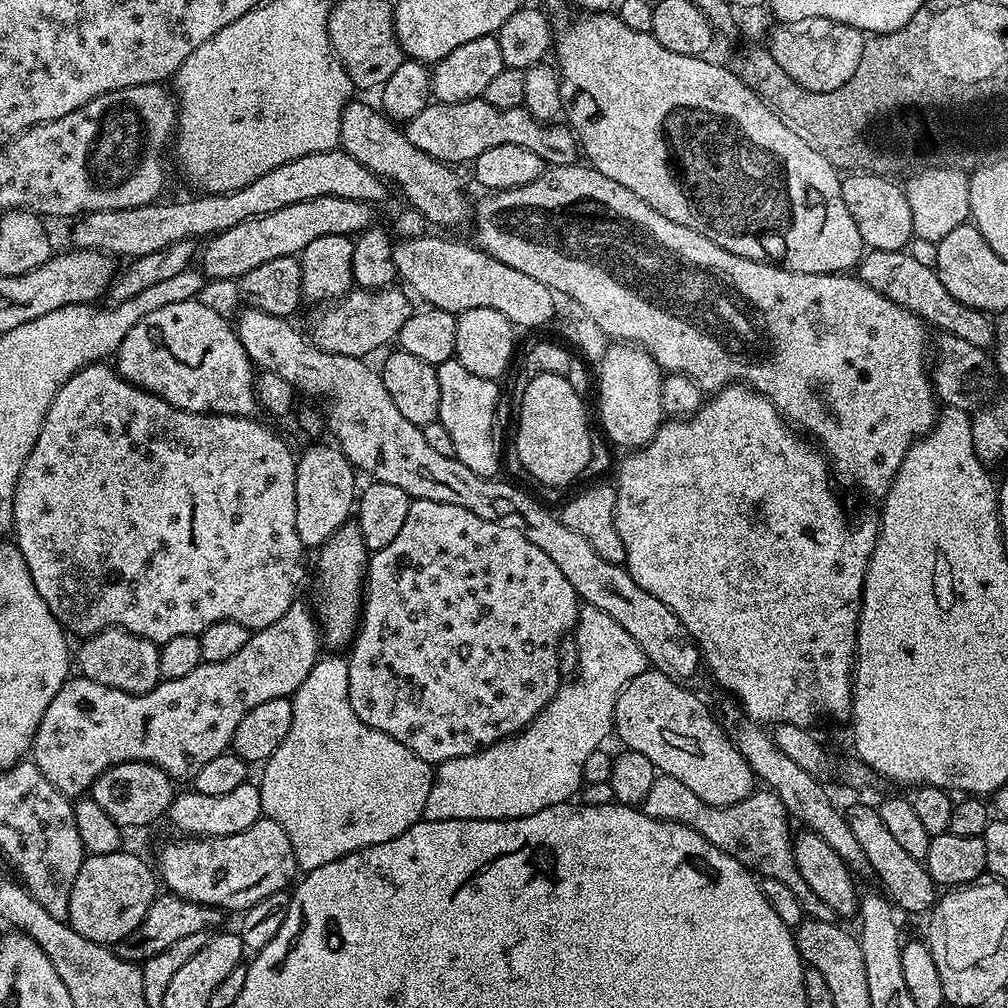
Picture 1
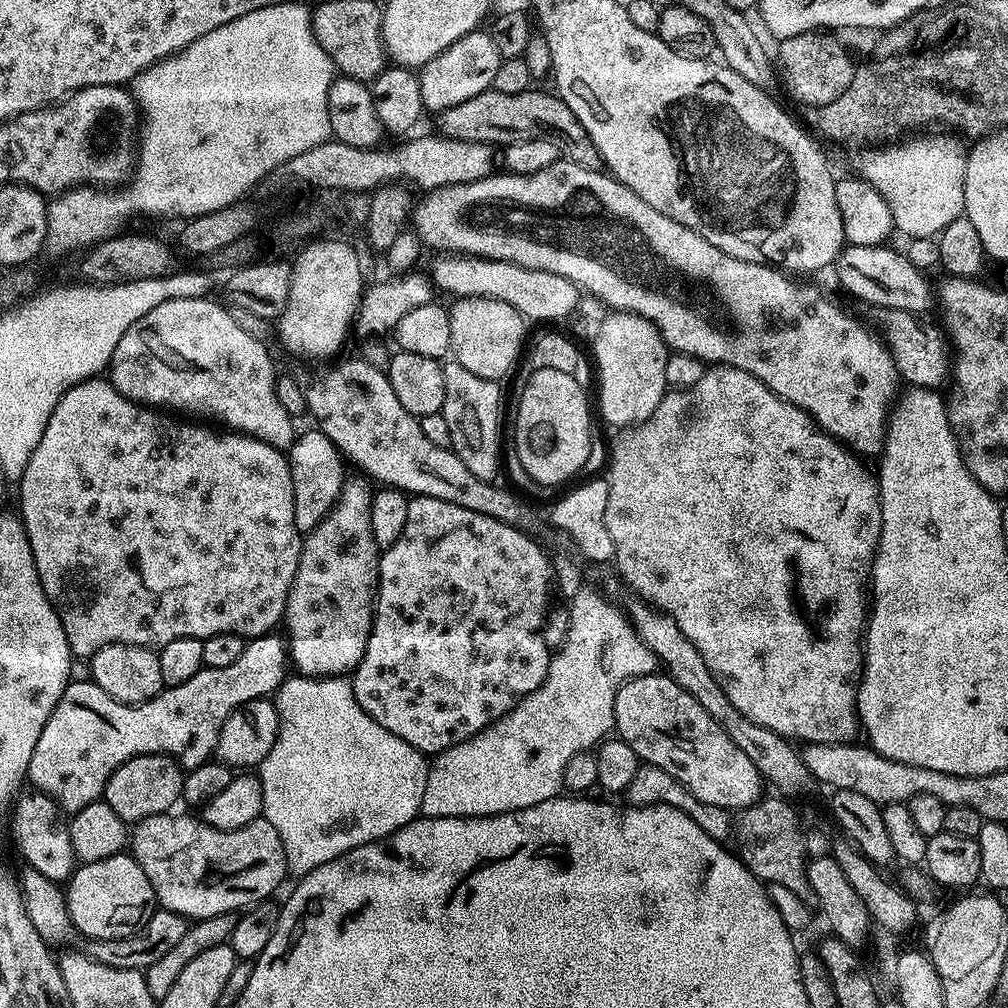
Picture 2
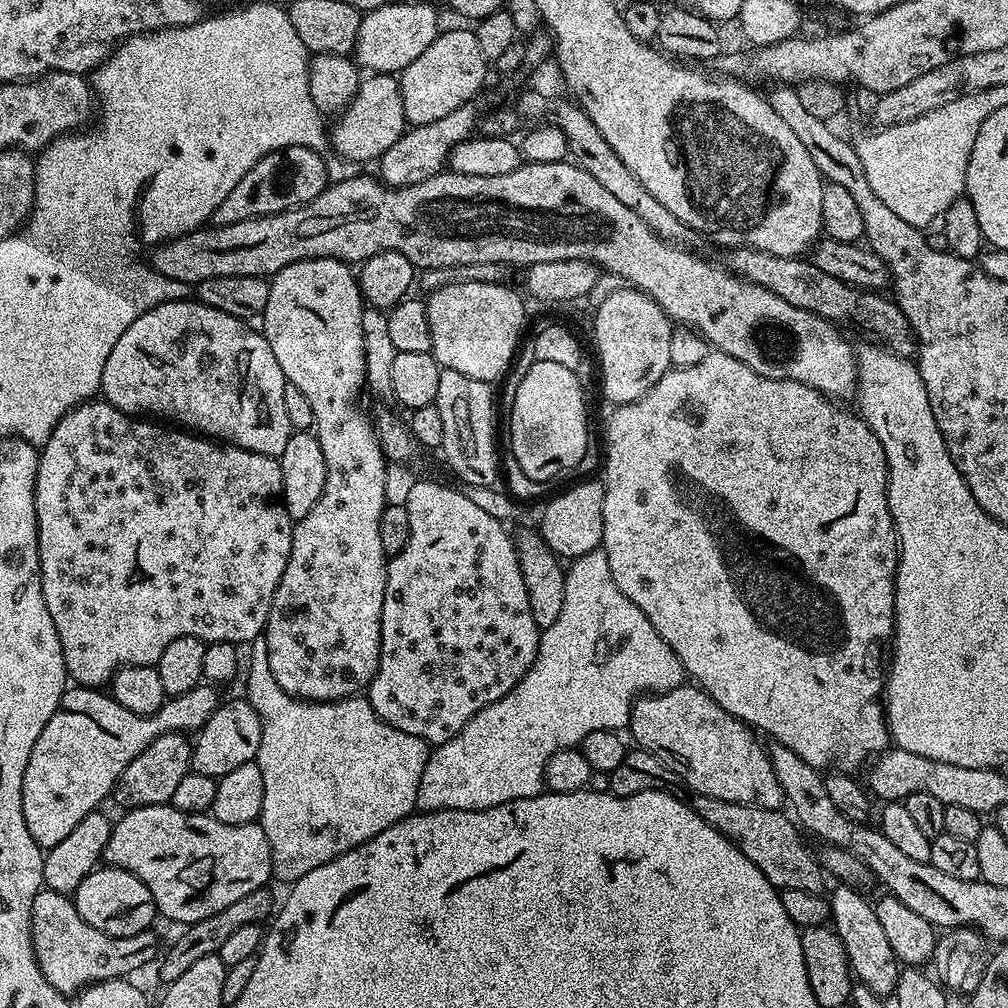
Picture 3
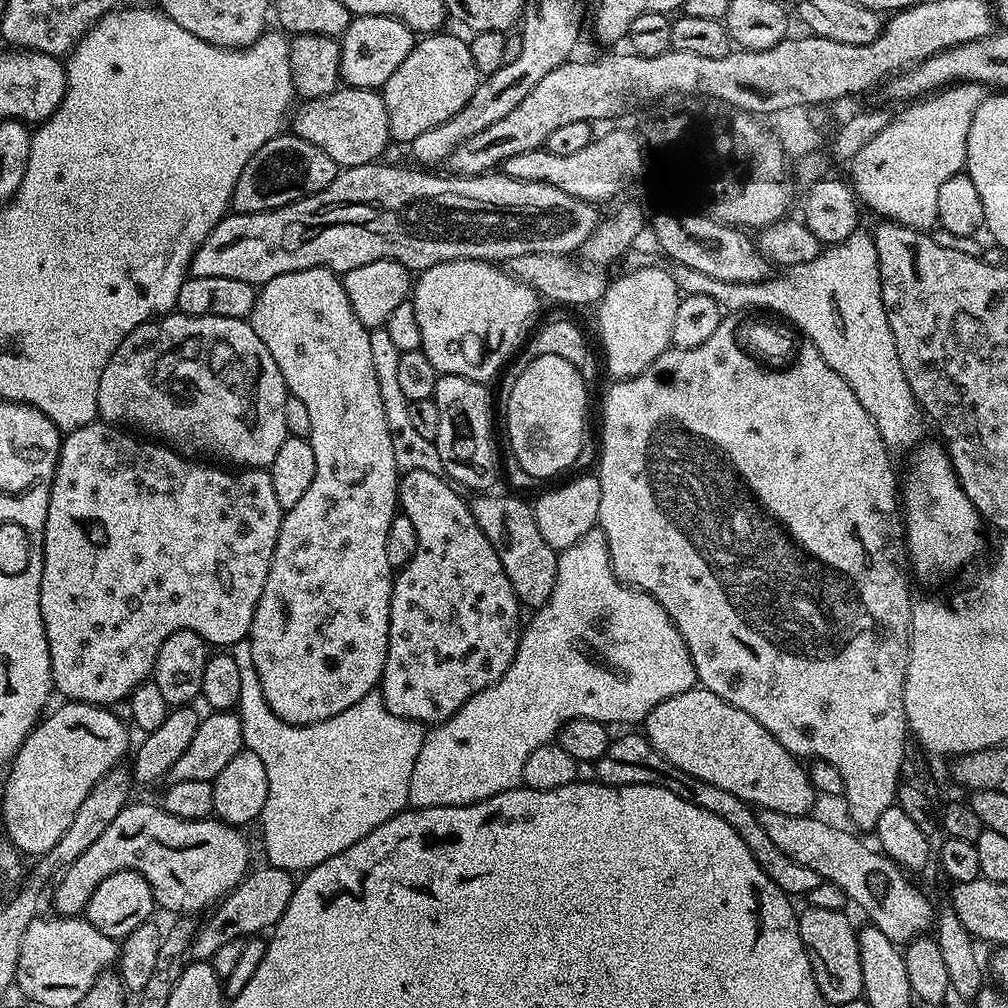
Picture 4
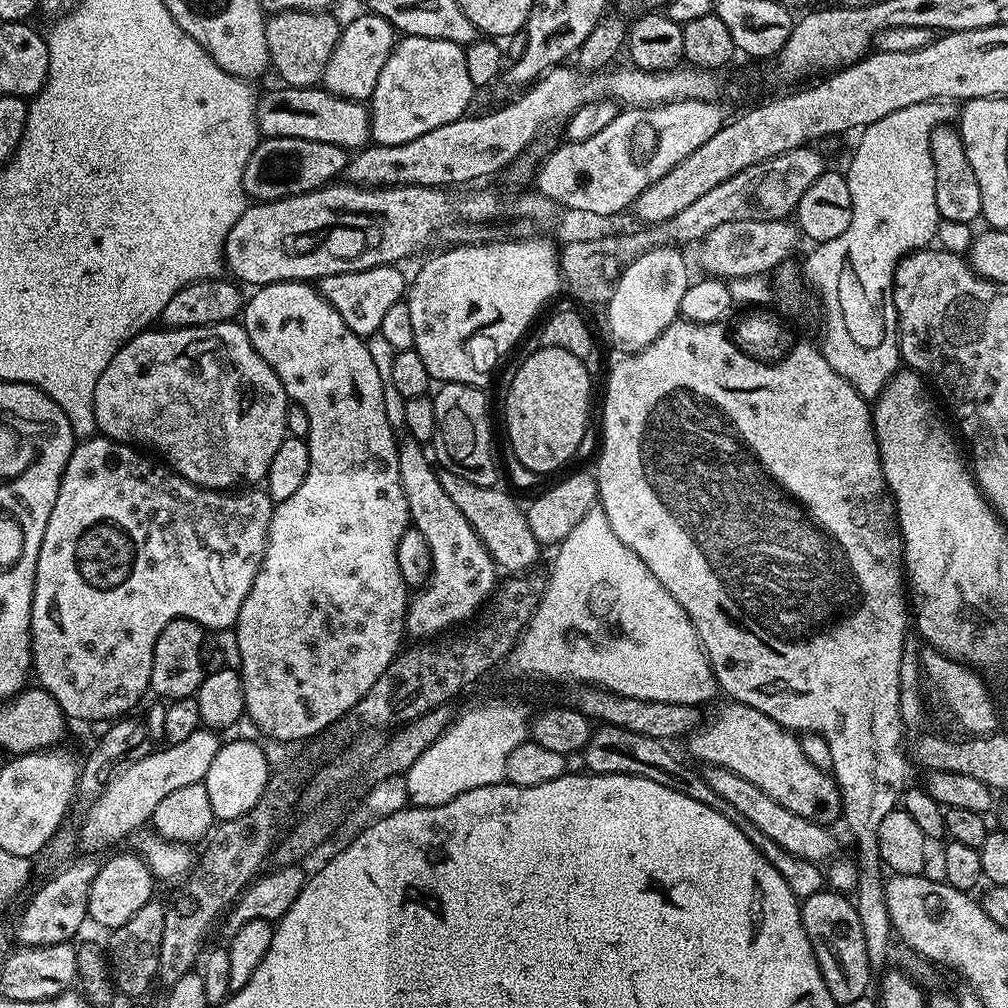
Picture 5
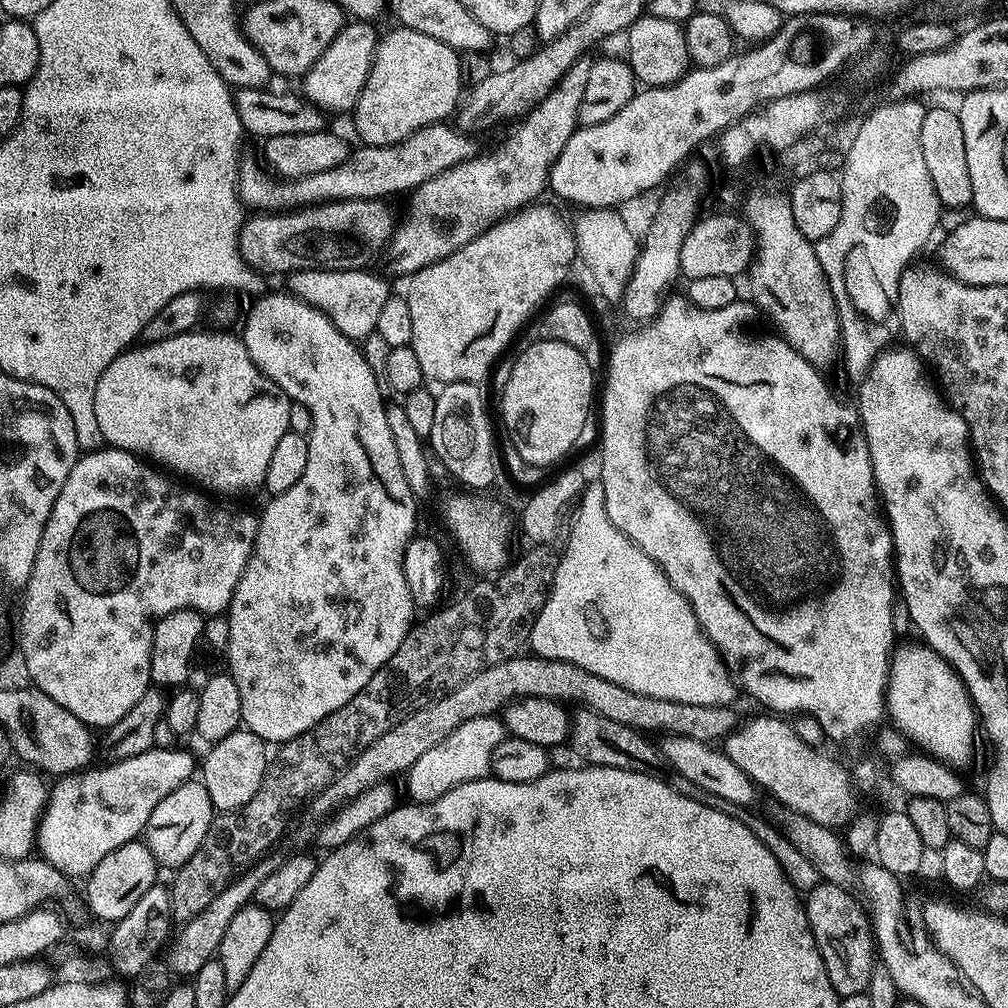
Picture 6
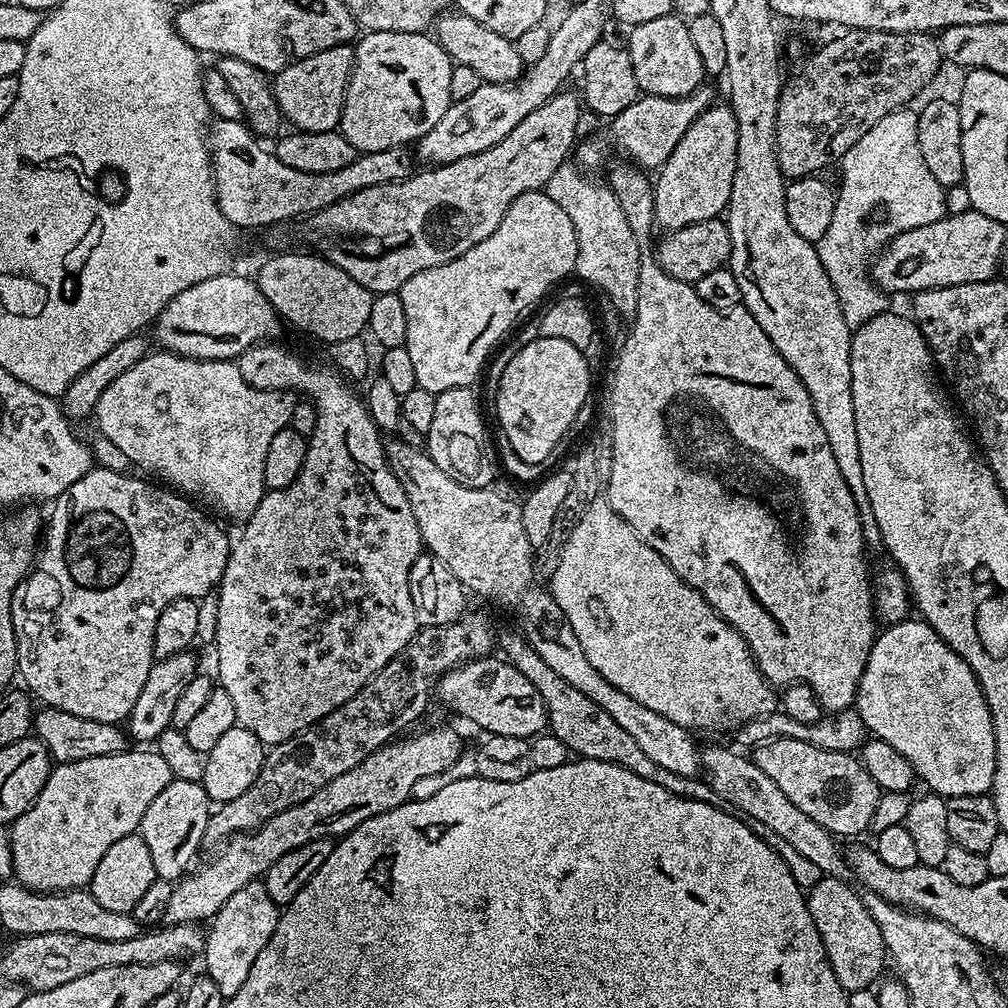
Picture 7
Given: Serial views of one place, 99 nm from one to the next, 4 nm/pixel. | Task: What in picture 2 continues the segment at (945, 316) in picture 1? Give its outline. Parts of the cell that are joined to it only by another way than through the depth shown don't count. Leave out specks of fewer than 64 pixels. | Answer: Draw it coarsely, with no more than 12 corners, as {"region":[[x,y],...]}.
{"region":[[887,243],[848,244],[834,271],[876,310],[921,314],[925,273]]}

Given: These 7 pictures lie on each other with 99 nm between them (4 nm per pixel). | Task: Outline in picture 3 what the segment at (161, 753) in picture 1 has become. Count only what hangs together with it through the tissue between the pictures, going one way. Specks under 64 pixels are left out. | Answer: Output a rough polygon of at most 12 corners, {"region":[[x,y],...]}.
{"region":[[207,682],[139,716],[72,686],[22,778],[26,830],[52,849],[122,770],[218,706]]}

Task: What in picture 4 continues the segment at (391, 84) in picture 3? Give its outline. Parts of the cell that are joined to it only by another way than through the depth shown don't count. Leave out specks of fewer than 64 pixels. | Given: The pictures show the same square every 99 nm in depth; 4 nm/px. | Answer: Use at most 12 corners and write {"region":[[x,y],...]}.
{"region":[[377,89],[304,100],[291,131],[341,169],[377,163],[392,140]]}

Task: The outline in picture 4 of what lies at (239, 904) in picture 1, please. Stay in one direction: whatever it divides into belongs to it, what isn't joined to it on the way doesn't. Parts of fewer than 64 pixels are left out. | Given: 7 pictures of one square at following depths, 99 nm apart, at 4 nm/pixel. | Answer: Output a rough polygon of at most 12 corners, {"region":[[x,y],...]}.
{"region":[[129,803],[57,883],[80,916],[110,874],[168,912],[211,909],[250,871],[215,818]]}

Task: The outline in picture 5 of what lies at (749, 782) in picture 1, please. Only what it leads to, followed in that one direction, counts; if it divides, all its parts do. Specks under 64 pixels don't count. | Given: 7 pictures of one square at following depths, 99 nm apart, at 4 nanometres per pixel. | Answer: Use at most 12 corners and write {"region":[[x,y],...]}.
{"region":[[735,702],[687,737],[689,754],[825,826],[840,786],[799,739]]}

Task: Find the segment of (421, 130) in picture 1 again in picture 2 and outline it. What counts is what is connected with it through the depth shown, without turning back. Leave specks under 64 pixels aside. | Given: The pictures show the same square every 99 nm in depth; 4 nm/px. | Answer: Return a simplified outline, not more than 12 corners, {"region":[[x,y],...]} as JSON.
{"region":[[489,90],[439,113],[439,135],[493,146],[547,136],[601,171],[560,97]]}

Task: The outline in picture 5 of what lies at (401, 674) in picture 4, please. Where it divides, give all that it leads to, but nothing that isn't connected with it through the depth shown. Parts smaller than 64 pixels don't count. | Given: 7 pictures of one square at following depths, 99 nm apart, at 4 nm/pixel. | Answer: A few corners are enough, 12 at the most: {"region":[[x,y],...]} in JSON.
{"region":[[411,438],[399,445],[411,523],[432,573],[411,593],[404,631],[456,630],[498,587],[479,534]]}

